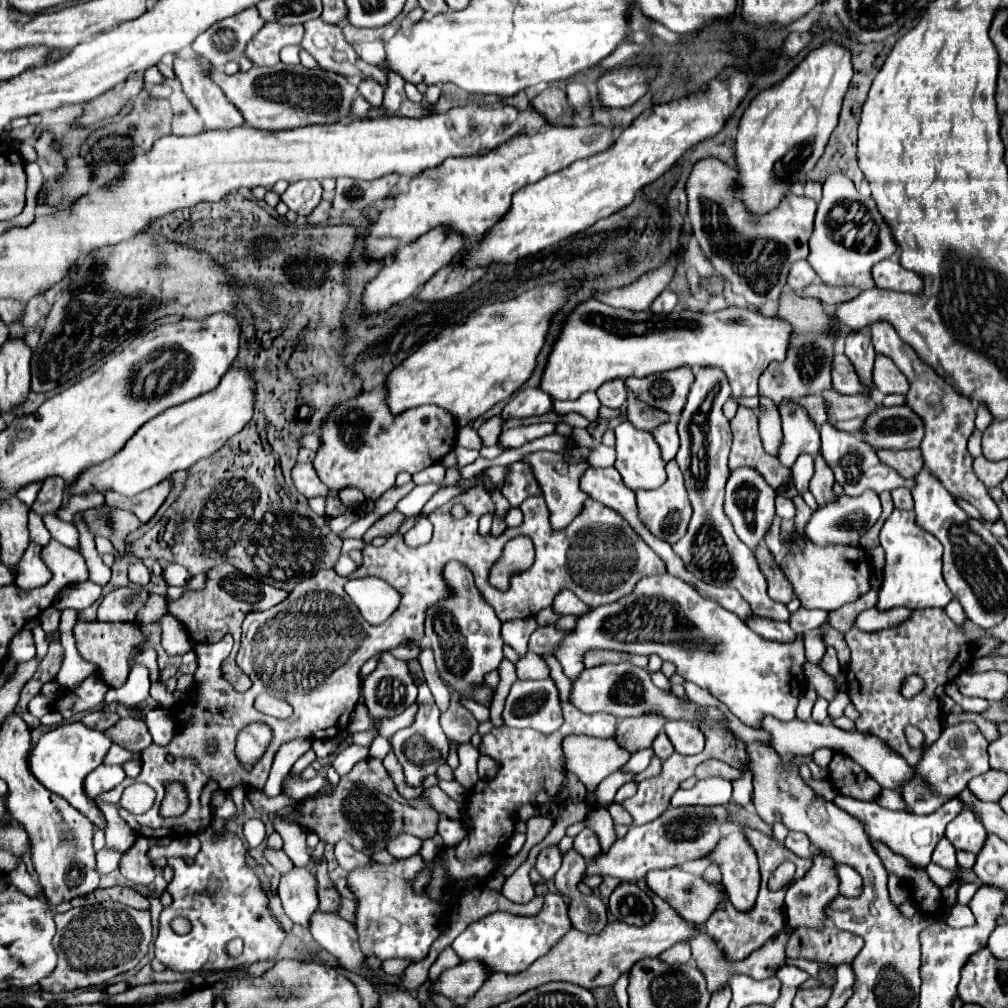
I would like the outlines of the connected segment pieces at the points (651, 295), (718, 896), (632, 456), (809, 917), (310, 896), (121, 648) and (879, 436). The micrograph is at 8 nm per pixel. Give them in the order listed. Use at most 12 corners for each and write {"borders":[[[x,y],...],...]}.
{"borders":[[[677,258],[635,284],[603,294],[601,302],[647,310],[667,288]],[[681,868],[649,872],[651,892],[693,924],[727,898],[721,882]],[[615,428],[615,468],[631,490],[665,482],[665,462],[649,432]],[[813,850],[805,878],[787,888],[789,928],[827,924],[839,894],[835,860]],[[309,868],[279,880],[285,914],[309,926],[317,910],[317,880]],[[77,620],[79,654],[111,688],[129,676],[137,624]],[[907,406],[869,414],[873,448],[919,448],[923,422]]]}

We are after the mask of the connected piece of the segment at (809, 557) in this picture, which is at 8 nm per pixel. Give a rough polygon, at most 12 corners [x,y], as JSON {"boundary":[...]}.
{"boundary":[[797,548],[781,560],[803,608],[835,610],[871,590],[863,548]]}

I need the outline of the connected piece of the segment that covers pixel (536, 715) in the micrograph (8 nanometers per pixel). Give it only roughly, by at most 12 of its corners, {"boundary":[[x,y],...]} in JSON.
{"boundary":[[551,678],[517,680],[505,700],[511,728],[557,732],[563,714]]}

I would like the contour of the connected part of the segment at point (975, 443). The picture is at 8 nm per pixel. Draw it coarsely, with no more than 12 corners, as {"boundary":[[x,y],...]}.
{"boundary":[[975,428],[967,448],[975,459],[982,455],[982,433]]}

